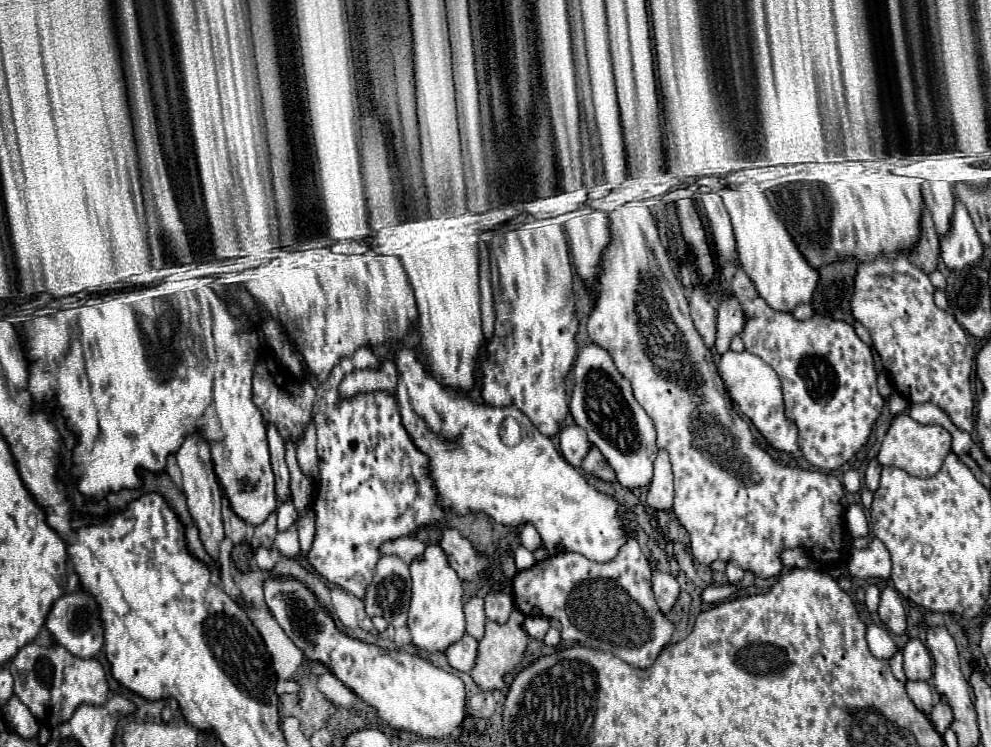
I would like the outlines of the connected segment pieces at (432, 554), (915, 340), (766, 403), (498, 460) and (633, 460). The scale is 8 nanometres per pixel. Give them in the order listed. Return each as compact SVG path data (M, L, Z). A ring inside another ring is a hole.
M429 545L425 549L425 559L415 559L411 563L411 579L413 579L411 605L407 613L411 643L425 653L445 651L451 643L459 641L465 635L461 579L449 567L447 555L437 545Z
M897 255L895 259L877 257L875 261L859 263L855 293L851 297L851 313L865 329L869 329L873 347L879 353L885 369L891 373L899 395L911 399L911 403L935 403L949 415L957 429L969 433L973 429L973 393L969 375L975 353L969 345L967 333L955 321L955 317L949 311L941 311L933 303L933 293L935 287L931 285L927 273L911 265L905 255Z
M727 351L721 355L719 361L719 373L725 381L725 387L731 395L731 399L737 403L743 415L747 415L753 425L761 431L761 435L777 449L777 451L787 451L793 457L801 455L799 445L797 445L797 427L785 419L785 407L783 407L783 395L781 395L781 381L773 367L769 367L763 359L759 359L753 353L741 351Z
M401 349L397 353L397 403L401 413L401 423L409 433L415 447L429 457L429 477L437 489L437 503L445 509L453 509L457 515L467 513L487 513L497 523L503 525L523 525L533 523L549 549L555 555L555 545L563 545L563 551L575 551L585 555L591 561L611 561L619 547L627 541L621 525L627 523L623 513L619 511L617 501L611 495L599 493L587 485L585 477L571 467L561 453L555 449L553 441L547 435L541 435L535 425L523 415L515 405L509 407L491 407L491 405L477 405L467 395L447 389L439 385L429 371L419 363L411 349ZM505 417L515 417L521 423L523 439L515 447L507 447L499 437L499 427Z
M595 343L585 345L579 351L573 377L575 389L569 401L573 421L587 431L591 445L601 451L623 487L635 489L649 485L653 477L653 461L657 457L655 427L651 417L647 417L643 407L635 401L631 383L617 371L609 353Z

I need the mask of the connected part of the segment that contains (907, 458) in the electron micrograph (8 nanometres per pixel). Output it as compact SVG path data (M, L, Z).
M899 413L891 421L891 427L881 443L877 459L881 465L905 469L909 475L915 477L933 477L941 469L943 459L947 457L949 451L951 451L951 433L945 427L921 425L915 419L911 419L907 413Z

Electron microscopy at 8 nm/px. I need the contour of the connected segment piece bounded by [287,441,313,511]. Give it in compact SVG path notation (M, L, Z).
M287 441L287 465L291 471L291 495L293 495L293 503L299 507L299 511L307 511L311 497L313 497L313 485L311 479L303 475L303 471L299 469L297 457L295 457L295 443Z

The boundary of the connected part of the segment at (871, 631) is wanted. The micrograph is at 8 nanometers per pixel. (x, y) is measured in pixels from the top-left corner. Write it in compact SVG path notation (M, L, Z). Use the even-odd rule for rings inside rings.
M867 625L867 643L869 643L869 651L879 659L891 659L893 653L897 651L887 629L877 625Z

